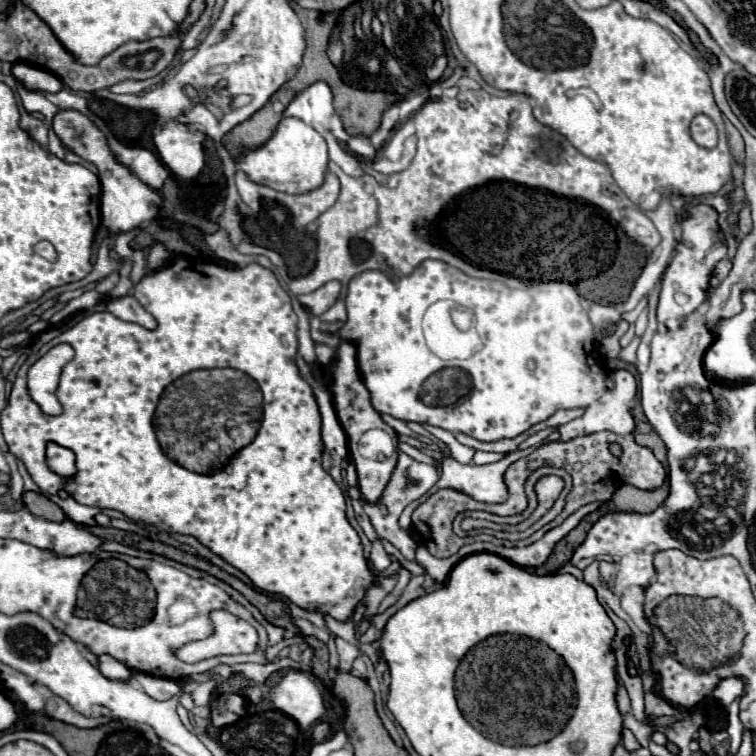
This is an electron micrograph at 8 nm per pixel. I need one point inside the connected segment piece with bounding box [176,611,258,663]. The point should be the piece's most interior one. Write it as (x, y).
(231, 635)

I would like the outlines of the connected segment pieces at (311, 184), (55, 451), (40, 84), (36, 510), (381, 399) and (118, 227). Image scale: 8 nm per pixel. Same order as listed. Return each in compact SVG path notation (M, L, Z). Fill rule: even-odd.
M288 117L280 121L270 141L266 141L262 147L254 151L244 153L244 157L236 165L242 171L246 171L246 175L254 183L260 183L290 195L300 195L304 191L314 191L316 187L320 187L320 183L324 183L324 175L328 169L328 147L324 137L316 129L302 123L300 119Z
M48 443L46 463L48 463L50 471L56 471L56 475L60 475L64 479L76 475L74 455L72 455L72 451L68 451L68 447L60 447L58 443Z
M16 63L12 67L12 73L28 89L36 89L36 91L60 91L63 88L61 80L56 79L56 75L52 75L50 71L38 69L38 67L28 67L26 63Z
M24 491L22 493L22 503L36 517L42 517L42 519L48 519L48 521L58 521L58 523L66 519L64 511L56 503L52 503L46 495L42 495L42 493Z
M426 259L410 275L400 279L388 279L380 271L356 275L348 285L346 309L348 321L340 329L340 337L358 347L358 367L370 391L372 405L378 413L388 413L402 421L430 423L454 433L472 435L480 441L510 439L552 417L558 409L592 407L608 391L608 383L612 383L612 375L598 363L598 351L596 367L590 365L584 345L596 341L594 327L578 301L574 285L566 281L538 283L530 291L510 289L500 281L470 277L444 261ZM438 299L452 299L472 309L476 317L476 331L484 347L466 361L444 361L424 343L422 317Z
M100 183L101 219L112 235L136 229L158 215L160 191L150 191L144 183Z

